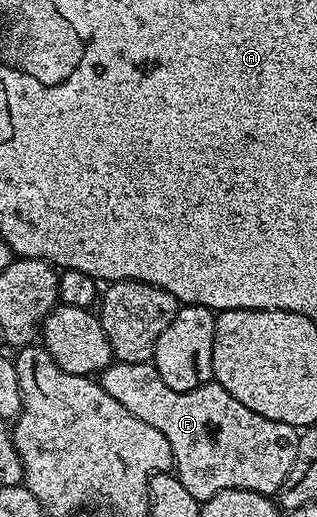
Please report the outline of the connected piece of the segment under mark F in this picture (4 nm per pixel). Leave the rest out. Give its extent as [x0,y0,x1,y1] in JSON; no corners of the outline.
[97,362,300,501]

